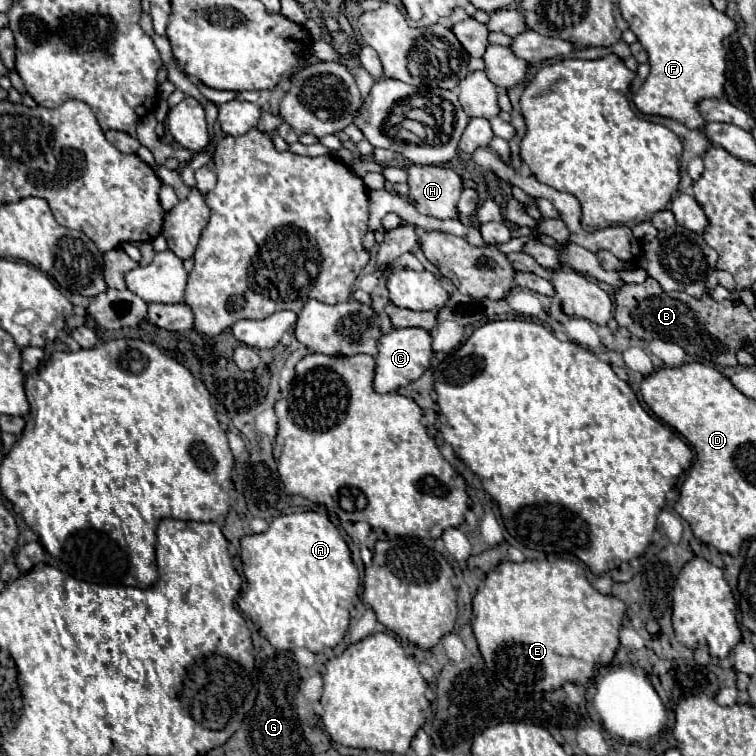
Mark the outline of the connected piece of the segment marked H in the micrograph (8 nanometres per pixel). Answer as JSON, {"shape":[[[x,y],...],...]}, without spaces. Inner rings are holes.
{"shape":[[[415,164],[403,166],[403,170],[407,172],[407,184],[409,184],[407,200],[409,204],[415,206],[417,212],[435,216],[439,220],[449,220],[449,218],[459,216],[457,200],[463,190],[463,180],[455,170],[445,168],[445,166],[415,166]]]}

